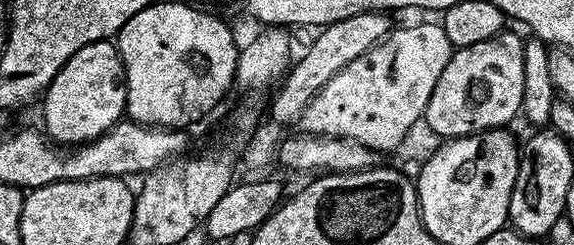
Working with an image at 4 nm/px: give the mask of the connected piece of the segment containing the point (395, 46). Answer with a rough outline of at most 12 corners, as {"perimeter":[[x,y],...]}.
{"perimeter":[[394,28],[305,109],[302,130],[394,152],[451,42]]}

